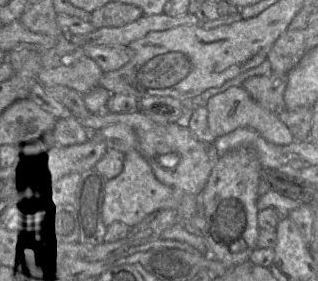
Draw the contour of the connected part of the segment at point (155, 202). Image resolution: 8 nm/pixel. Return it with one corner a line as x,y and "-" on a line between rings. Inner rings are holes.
131,150
125,154
122,172
115,178
107,180
102,209
103,222
106,226
122,222
131,228
149,214
161,209
175,210
179,221
187,221
199,212
196,196
161,183
142,154
138,150

